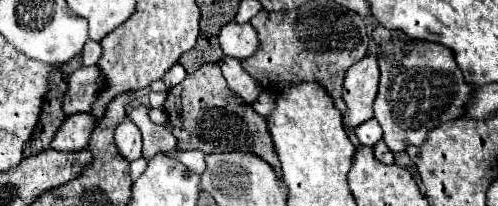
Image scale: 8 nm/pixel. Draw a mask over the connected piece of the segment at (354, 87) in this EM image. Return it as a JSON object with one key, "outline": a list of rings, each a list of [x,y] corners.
{"outline":[[[365,57],[347,71],[343,83],[343,95],[347,103],[343,123],[349,131],[355,131],[355,127],[373,119],[373,101],[377,95],[377,83],[379,83],[379,67],[375,57]]]}

